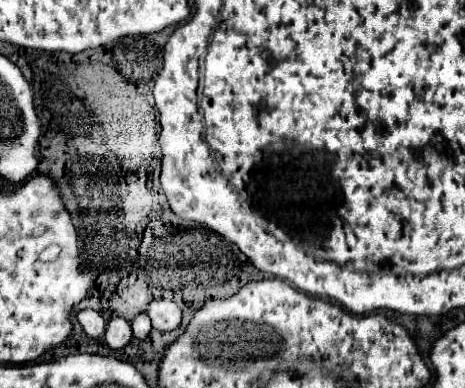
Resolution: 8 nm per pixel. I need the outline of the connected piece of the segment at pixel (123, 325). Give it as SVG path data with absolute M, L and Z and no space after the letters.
M114 316L110 322L108 322L108 328L106 328L106 334L104 334L104 340L110 348L114 350L120 350L124 346L130 344L132 340L132 328L130 328L130 322L126 322L124 318L118 318Z

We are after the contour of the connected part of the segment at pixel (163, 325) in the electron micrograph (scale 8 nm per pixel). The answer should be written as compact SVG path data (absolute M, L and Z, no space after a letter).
M156 300L148 306L148 316L152 320L152 326L160 332L176 330L182 322L182 312L172 300Z

